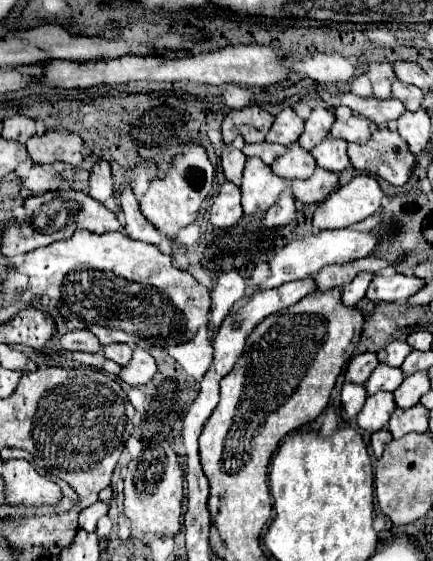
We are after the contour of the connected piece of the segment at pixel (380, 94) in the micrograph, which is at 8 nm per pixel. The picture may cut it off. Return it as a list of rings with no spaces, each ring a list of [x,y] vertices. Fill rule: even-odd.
[[[370,64],[364,74],[368,74],[368,78],[370,78],[376,98],[386,100],[392,96],[390,88],[392,88],[392,82],[396,80],[396,74],[390,64]]]

